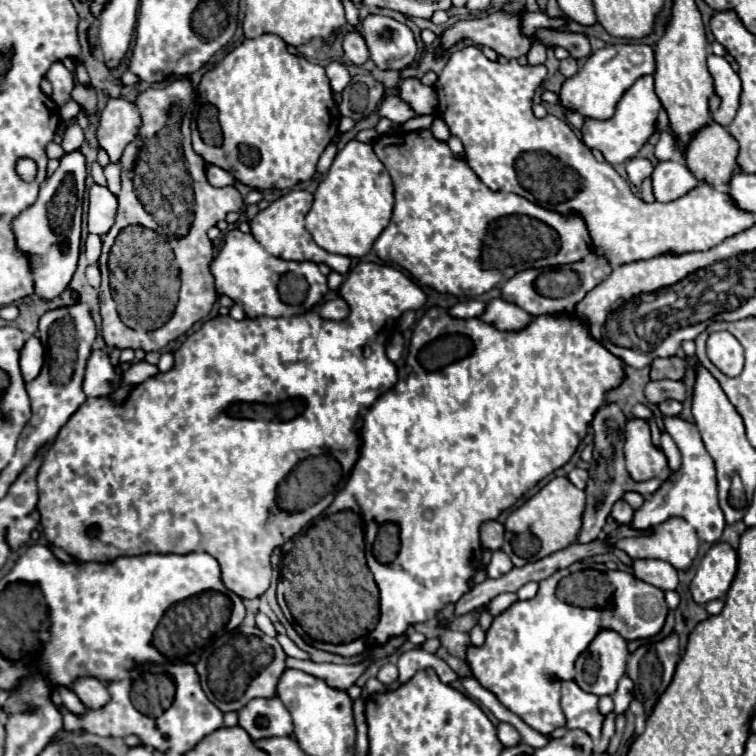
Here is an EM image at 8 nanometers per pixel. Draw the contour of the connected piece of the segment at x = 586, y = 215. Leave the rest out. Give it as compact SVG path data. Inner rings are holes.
M475 45L455 51L449 57L445 69L441 71L435 83L437 97L439 97L437 113L449 125L451 135L461 139L471 169L479 175L479 179L487 187L515 193L543 209L549 209L561 215L579 215L585 221L585 227L589 231L589 237L593 243L593 255L597 259L609 261L611 265L625 265L625 263L633 263L641 259L653 259L659 255L683 255L691 251L707 251L719 245L721 241L725 241L727 237L733 237L755 225L753 213L739 209L729 193L719 191L707 183L693 187L689 193L669 203L659 203L659 201L643 203L629 189L627 181L609 163L595 161L595 157L591 155L591 149L583 145L583 141L571 131L571 127L565 121L555 119L551 115L547 115L545 119L533 117L533 111L531 111L533 95L539 83L545 79L545 75L547 75L545 65L533 67L533 65L519 65L517 61L509 61L503 65L499 61L489 61L483 55L483 51ZM537 151L549 153L551 157L555 157L561 165L559 169L563 171L565 167L571 171L569 175L575 175L575 177L561 179L561 183L555 183L555 187L521 187L515 173L515 161L523 153L537 153Z

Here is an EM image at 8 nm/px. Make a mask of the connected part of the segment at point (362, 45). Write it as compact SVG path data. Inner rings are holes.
M351 31L351 33L345 35L343 51L345 51L345 55L347 55L355 65L363 65L363 63L369 59L367 43L365 43L365 39L363 39L357 31Z

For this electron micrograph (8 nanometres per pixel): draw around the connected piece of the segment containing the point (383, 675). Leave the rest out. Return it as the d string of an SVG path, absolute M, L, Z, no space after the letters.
M385 663L385 665L379 669L377 679L379 679L383 685L389 685L389 683L397 681L397 666L393 663Z

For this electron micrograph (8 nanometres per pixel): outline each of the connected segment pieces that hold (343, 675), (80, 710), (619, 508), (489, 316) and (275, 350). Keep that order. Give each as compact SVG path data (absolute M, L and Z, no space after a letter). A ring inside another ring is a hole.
M287 659L287 667L291 669L301 669L317 679L323 679L329 687L333 689L349 689L357 677L365 671L367 663L359 663L359 665L333 665L333 663L313 663L313 661L299 661L299 659Z
M61 687L61 689L57 689L57 693L59 693L59 697L61 697L61 703L71 711L71 713L75 713L75 715L85 715L87 711L85 711L85 705L79 701L79 697L71 691L71 689L65 689L65 687Z
M623 499L618 500L611 511L611 517L621 525L630 523L634 515L634 510Z
M493 299L481 319L501 331L521 331L531 323L533 317L515 303L509 303L505 299Z
M361 261L357 263L349 275L345 277L341 285L341 295L349 303L349 317L343 321L327 321L319 317L315 311L307 311L303 315L295 317L255 317L255 319L241 319L235 321L229 315L217 315L201 325L193 335L187 337L187 341L175 351L175 367L169 373L157 373L155 377L135 385L127 399L121 405L115 405L109 397L87 397L87 401L71 415L71 419L63 425L57 439L49 447L49 451L43 457L43 463L39 467L37 475L37 487L39 487L39 515L43 533L49 539L51 545L57 545L65 549L71 557L79 561L99 561L109 563L121 555L145 555L145 553L209 553L219 561L221 567L221 581L223 585L239 595L241 599L255 599L263 595L271 584L272 565L269 557L275 548L280 548L285 541L289 541L293 535L297 535L305 525L311 524L320 517L334 499L330 493L320 499L315 505L297 512L285 513L279 509L275 497L277 497L277 485L281 483L281 477L287 475L299 460L309 457L331 453L340 463L344 479L349 477L349 471L353 463L357 461L357 451L361 447L359 443L359 429L361 419L371 407L371 403L383 395L383 391L389 391L397 383L397 369L387 359L383 341L379 341L379 333L384 328L396 328L396 322L406 311L417 311L425 305L427 295L423 289L407 277L403 271L383 265Z

